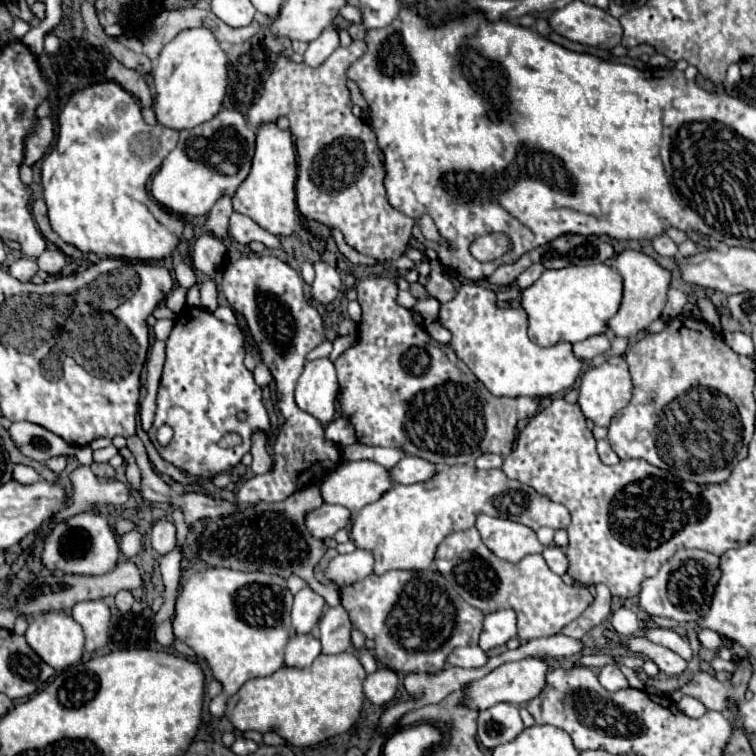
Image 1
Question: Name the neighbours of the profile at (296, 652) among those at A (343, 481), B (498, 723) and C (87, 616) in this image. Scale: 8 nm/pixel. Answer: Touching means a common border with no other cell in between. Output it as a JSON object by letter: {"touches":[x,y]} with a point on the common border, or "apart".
{"A":"apart","B":"apart","C":"apart"}

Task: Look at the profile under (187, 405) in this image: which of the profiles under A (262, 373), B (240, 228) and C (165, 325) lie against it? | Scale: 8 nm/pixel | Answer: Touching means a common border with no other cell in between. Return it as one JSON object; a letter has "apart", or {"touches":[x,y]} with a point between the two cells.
{"A":{"touches":[255,381]},"B":"apart","C":{"touches":[171,330]}}

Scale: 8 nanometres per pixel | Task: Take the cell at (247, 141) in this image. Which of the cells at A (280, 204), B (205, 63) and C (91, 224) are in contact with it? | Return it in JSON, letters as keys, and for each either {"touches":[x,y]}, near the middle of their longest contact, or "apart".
{"A":{"touches":[251,164]},"B":{"touches":[204,122]},"C":{"touches":[150,181]}}

